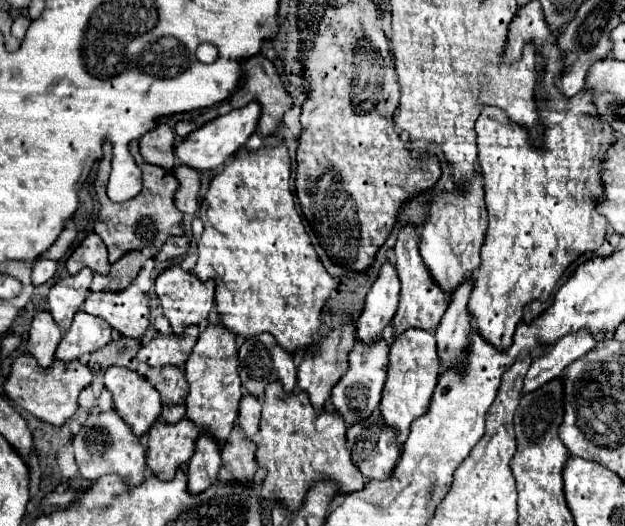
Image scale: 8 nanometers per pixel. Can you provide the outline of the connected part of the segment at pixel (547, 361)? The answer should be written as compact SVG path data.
M579 331L573 335L565 335L565 339L559 339L543 357L533 359L525 375L523 393L531 393L545 385L547 381L557 379L565 365L585 355L589 347L595 347L595 339L593 335L589 335L589 331Z

